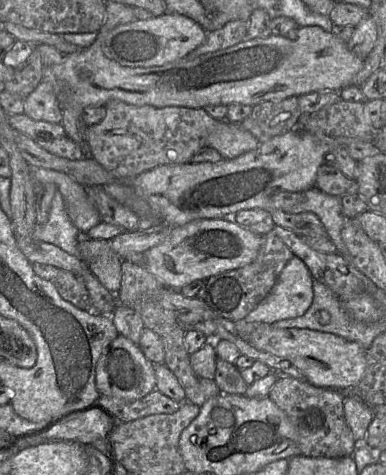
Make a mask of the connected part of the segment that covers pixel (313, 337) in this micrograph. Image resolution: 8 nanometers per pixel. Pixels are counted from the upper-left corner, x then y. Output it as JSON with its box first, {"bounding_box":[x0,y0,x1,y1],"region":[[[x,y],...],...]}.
{"bounding_box":[234,322,367,390],"region":[[[234,322],[236,334],[257,350],[291,361],[310,383],[334,390],[348,390],[363,378],[367,366],[366,350],[339,335],[307,328],[277,328],[264,322]]]}

